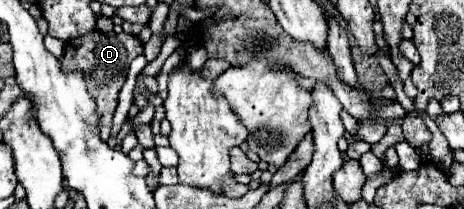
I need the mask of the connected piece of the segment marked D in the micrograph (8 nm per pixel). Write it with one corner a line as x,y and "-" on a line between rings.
94,30
88,36
80,36
76,40
66,42
62,68
64,68
64,72
82,70
84,80
88,84
88,92
90,92
90,96
94,96
96,110
100,112
100,134
102,134
100,138
104,142
110,136
112,114
114,114
114,108
118,104
120,88
126,80
128,66
138,54
142,54
142,42
136,36
126,34
126,32
100,32
100,30

